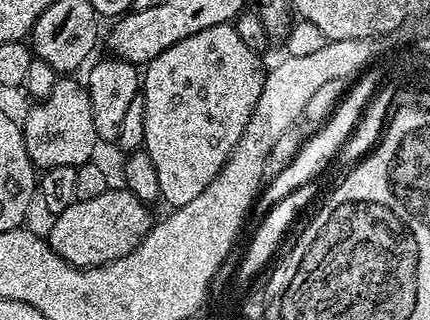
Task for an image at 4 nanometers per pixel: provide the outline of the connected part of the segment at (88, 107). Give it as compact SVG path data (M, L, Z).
M62 77L57 80L51 95L46 99L35 102L34 108L21 120L22 136L28 149L28 157L35 168L45 169L56 165L68 165L80 168L95 158L94 150L100 147L100 140L96 133L96 125L92 125L92 101L86 91L85 82L74 80L74 77Z

